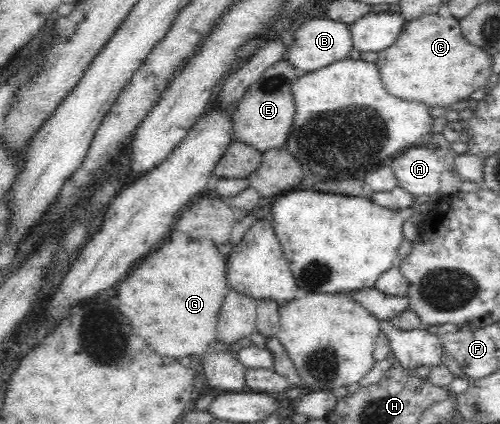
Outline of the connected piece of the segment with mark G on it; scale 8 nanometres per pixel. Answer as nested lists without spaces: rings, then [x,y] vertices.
[[[190,240],[186,244],[182,242],[162,242],[162,246],[158,250],[152,249],[150,254],[146,254],[134,268],[132,272],[118,282],[118,300],[120,300],[120,312],[126,316],[126,320],[132,324],[132,328],[138,332],[138,336],[142,336],[146,340],[146,344],[150,344],[158,354],[166,354],[166,356],[172,356],[172,358],[182,358],[186,354],[202,354],[206,352],[206,348],[215,341],[217,330],[217,316],[221,309],[222,302],[224,302],[224,296],[228,290],[227,276],[226,276],[226,259],[222,258],[220,251],[218,251],[217,245],[212,243],[212,240]]]

